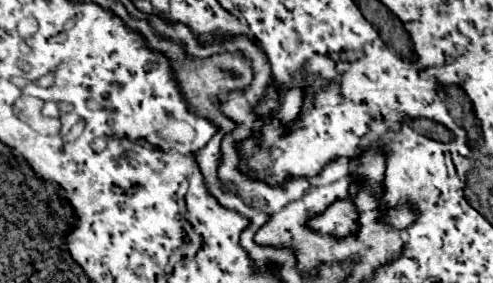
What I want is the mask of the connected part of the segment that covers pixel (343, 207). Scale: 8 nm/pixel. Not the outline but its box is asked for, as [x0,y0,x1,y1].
[310,202,356,238]

